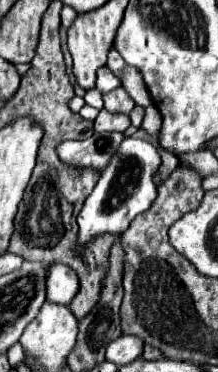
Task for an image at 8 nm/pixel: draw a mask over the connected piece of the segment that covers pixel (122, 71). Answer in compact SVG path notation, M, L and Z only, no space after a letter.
M112 47L107 58L107 66L113 70L113 74L117 74L123 80L123 88L133 96L135 104L147 108L153 104L153 100L149 98L149 92L145 88L145 82L141 78L141 72L135 66L129 66L127 62L123 62L121 54Z

